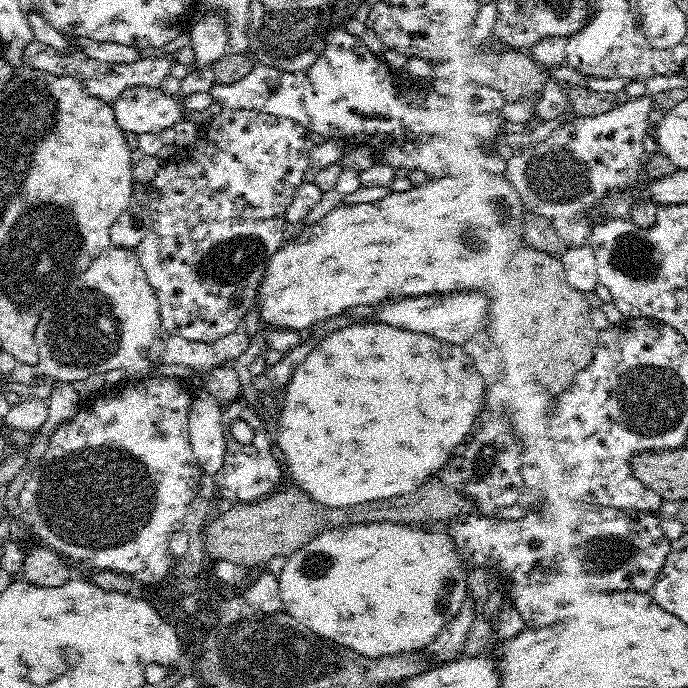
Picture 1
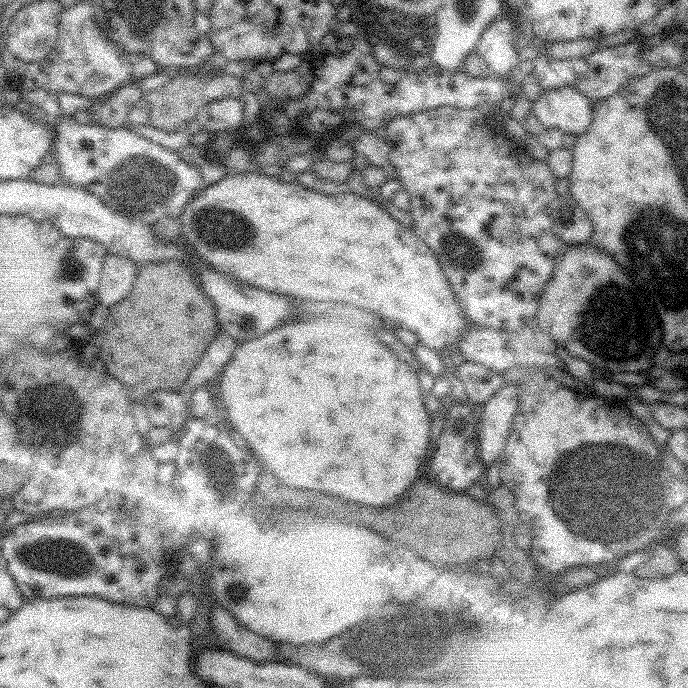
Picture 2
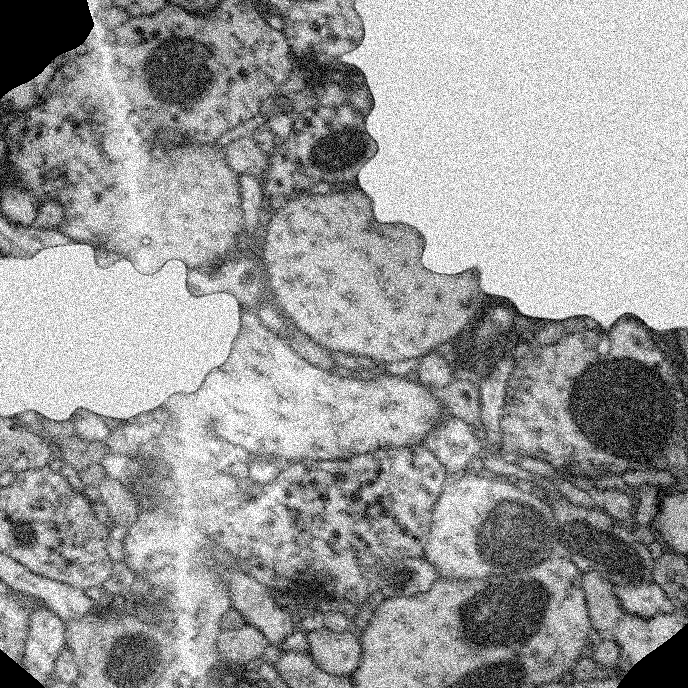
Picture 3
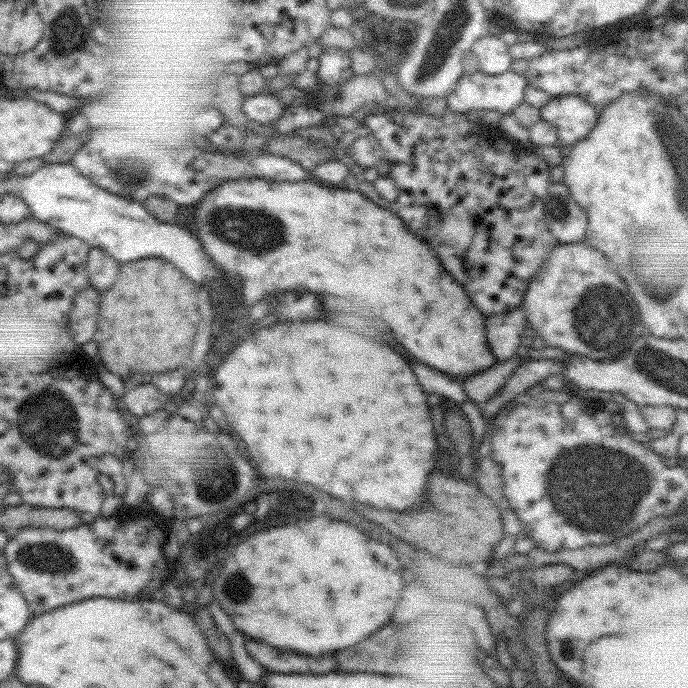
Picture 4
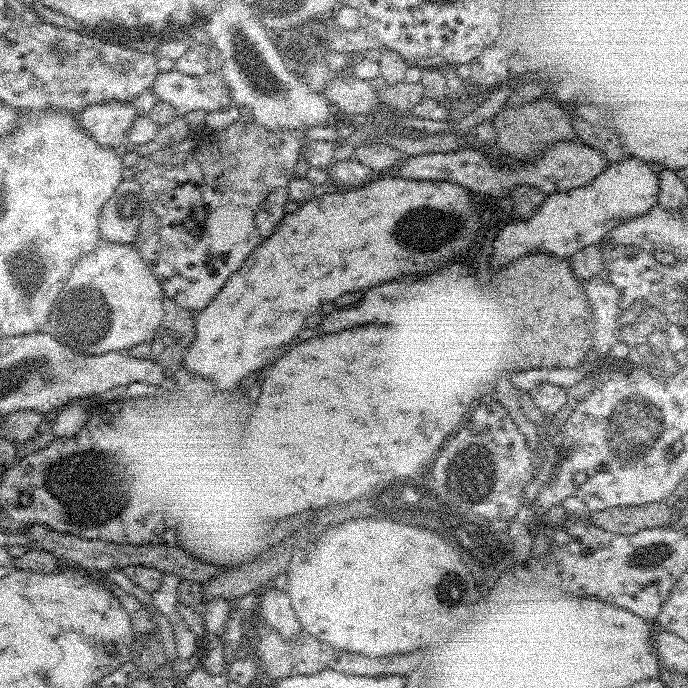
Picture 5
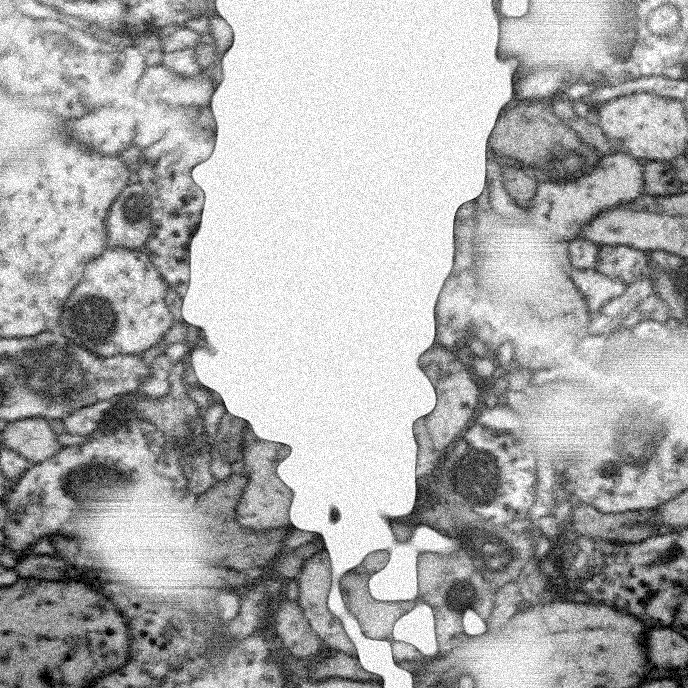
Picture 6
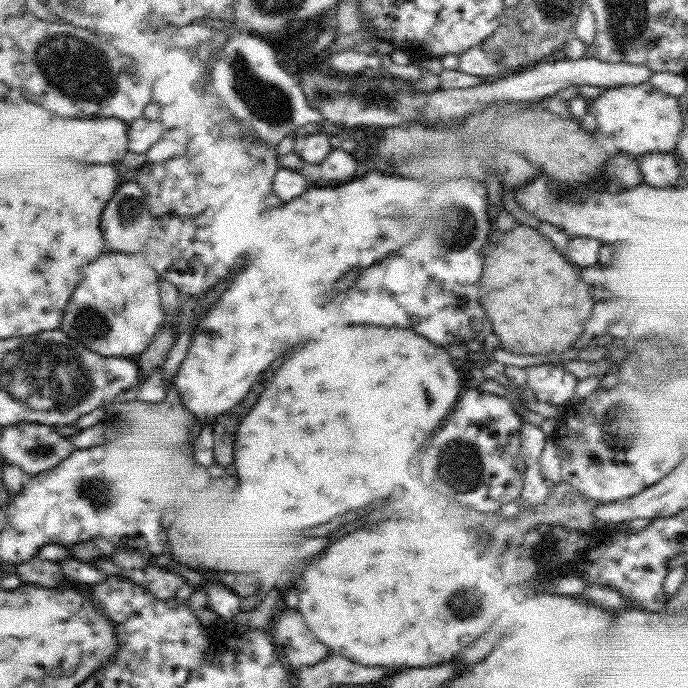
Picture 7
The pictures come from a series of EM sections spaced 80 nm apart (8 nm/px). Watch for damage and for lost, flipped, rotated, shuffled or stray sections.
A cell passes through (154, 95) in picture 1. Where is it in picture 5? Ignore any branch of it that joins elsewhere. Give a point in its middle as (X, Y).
(108, 124)

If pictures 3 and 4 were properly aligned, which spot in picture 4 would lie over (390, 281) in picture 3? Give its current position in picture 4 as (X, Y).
(341, 414)

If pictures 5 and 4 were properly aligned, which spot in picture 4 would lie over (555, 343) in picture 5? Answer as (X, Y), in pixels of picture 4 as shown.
(132, 343)

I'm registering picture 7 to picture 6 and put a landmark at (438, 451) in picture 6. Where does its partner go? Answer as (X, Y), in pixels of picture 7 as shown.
(422, 439)

